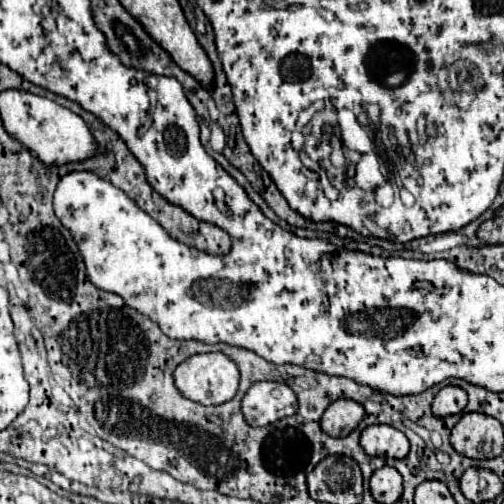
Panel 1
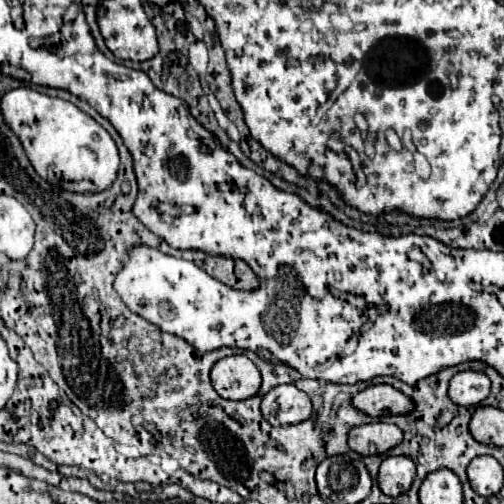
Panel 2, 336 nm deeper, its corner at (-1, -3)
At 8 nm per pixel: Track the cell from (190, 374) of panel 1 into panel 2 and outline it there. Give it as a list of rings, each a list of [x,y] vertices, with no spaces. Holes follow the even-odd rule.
[[[243,354],[219,360],[211,370],[213,388],[221,398],[247,400],[259,392],[261,374],[257,366]]]

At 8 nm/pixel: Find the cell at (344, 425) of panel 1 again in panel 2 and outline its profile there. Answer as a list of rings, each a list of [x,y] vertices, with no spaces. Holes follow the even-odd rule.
[[[387,384],[369,386],[361,390],[357,396],[353,396],[353,406],[357,406],[357,410],[373,418],[391,416],[391,414],[411,414],[415,410],[413,398],[405,396],[403,392]]]

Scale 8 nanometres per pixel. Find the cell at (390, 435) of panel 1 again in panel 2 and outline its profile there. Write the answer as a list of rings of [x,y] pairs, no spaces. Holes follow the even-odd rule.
[[[361,424],[351,428],[349,432],[349,448],[361,456],[385,454],[387,450],[399,446],[403,440],[403,432],[395,424]]]

